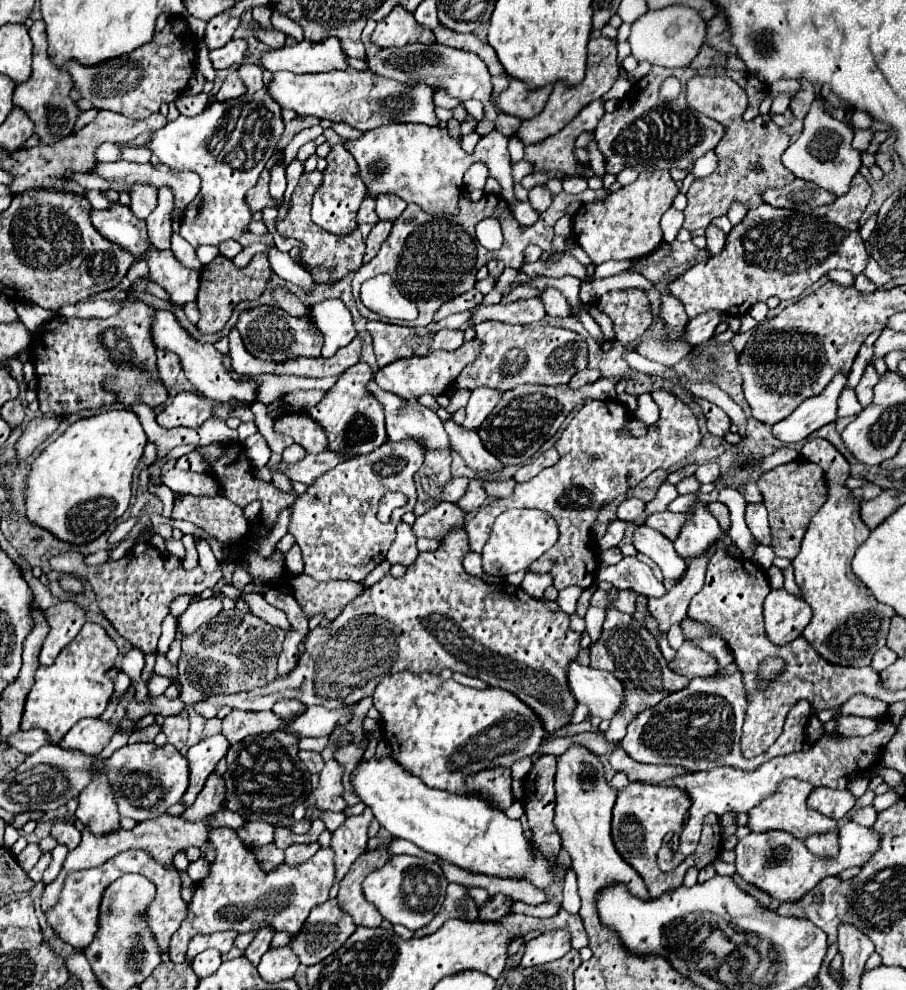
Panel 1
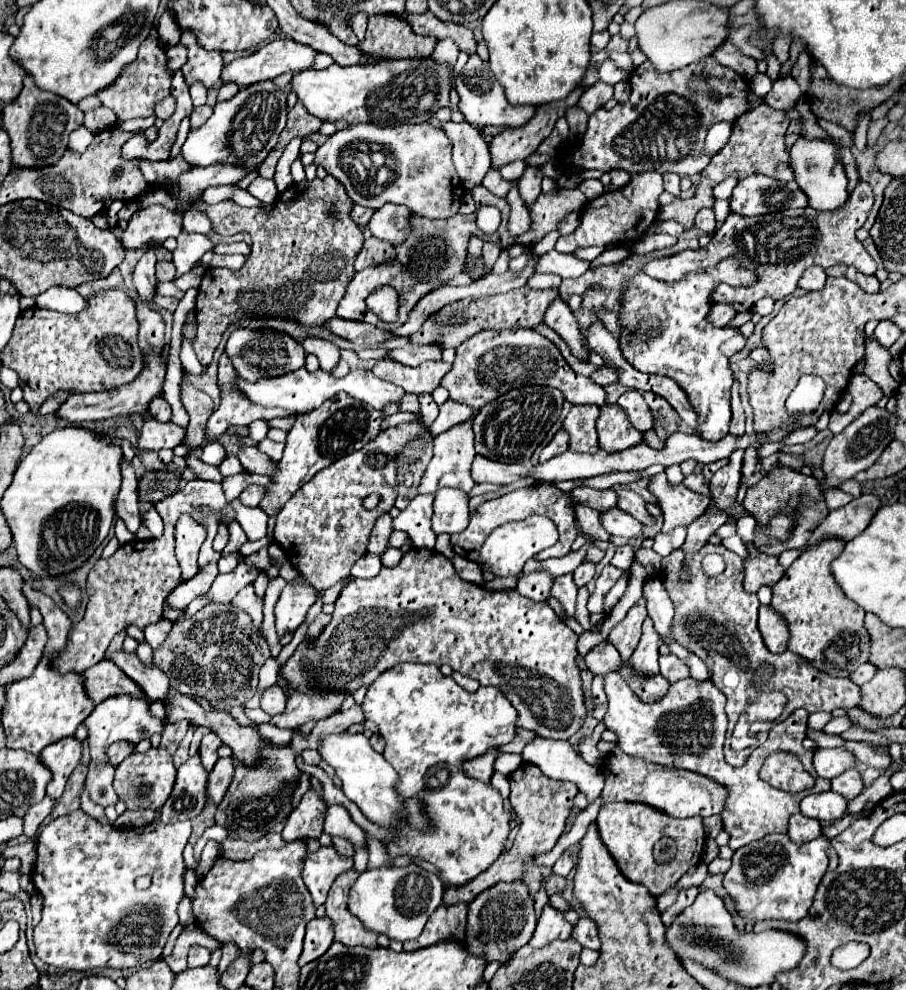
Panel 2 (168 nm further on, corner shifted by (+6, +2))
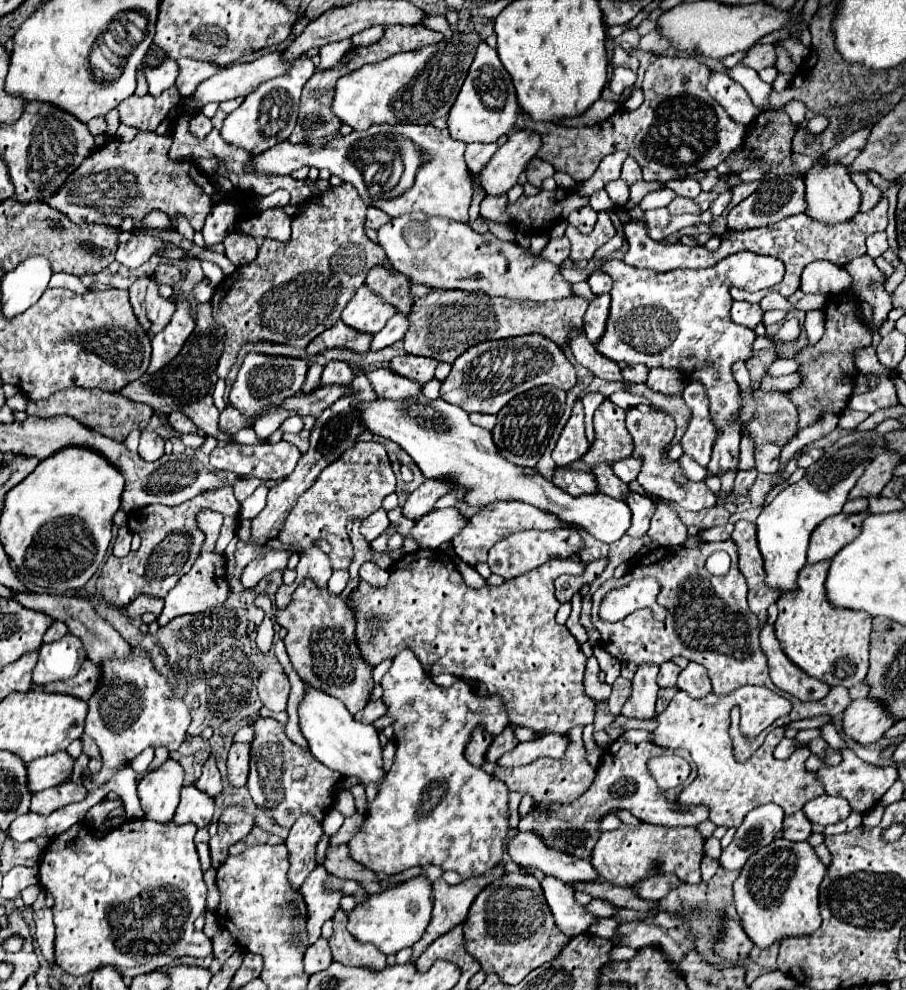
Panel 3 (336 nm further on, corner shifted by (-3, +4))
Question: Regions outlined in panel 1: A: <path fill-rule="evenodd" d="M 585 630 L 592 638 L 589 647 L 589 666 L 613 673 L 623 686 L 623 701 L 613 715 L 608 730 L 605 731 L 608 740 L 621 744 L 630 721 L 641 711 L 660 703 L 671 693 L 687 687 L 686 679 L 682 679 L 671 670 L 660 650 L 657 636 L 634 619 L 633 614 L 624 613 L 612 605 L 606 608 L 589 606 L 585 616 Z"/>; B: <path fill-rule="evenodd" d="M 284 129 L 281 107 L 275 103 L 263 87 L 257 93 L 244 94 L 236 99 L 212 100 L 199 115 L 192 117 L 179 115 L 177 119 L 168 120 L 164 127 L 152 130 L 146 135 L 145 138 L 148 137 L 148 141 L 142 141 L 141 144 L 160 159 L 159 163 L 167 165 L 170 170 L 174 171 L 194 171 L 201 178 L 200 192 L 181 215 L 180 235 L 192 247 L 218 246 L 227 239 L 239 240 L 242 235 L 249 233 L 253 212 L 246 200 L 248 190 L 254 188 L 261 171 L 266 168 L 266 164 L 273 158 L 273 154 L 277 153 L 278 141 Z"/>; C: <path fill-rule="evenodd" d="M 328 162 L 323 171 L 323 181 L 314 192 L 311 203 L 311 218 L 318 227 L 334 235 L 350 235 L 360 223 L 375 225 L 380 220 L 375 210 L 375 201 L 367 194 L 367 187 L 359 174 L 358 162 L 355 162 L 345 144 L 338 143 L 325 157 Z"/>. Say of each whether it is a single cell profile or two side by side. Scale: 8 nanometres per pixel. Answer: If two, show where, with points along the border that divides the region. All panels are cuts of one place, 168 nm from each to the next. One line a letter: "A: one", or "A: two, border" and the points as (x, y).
A: two, border (605, 608), (605, 617), (599, 636), (592, 644)
B: one
C: two, border (367, 194), (360, 201), (358, 207), (356, 215), (358, 223)

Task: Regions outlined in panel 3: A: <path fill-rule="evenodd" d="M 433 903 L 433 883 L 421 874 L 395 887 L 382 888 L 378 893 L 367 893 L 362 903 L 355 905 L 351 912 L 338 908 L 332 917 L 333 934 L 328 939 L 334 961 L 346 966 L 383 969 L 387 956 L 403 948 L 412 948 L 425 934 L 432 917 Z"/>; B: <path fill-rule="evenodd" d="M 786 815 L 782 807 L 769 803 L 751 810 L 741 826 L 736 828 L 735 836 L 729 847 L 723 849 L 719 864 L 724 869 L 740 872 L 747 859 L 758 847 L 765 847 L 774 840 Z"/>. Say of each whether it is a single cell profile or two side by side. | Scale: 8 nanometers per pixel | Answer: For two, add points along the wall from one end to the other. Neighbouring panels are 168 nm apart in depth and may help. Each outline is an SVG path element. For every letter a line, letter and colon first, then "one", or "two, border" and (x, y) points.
A: two, border (348, 912), (345, 924), (347, 930), (359, 941), (370, 942), (387, 955)
B: one

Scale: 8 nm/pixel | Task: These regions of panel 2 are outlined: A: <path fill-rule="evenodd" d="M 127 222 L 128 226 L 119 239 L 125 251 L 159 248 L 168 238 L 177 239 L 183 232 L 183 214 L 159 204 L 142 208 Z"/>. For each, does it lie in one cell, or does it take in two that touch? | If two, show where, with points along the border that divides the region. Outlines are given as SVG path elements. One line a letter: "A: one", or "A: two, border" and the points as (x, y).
A: one

